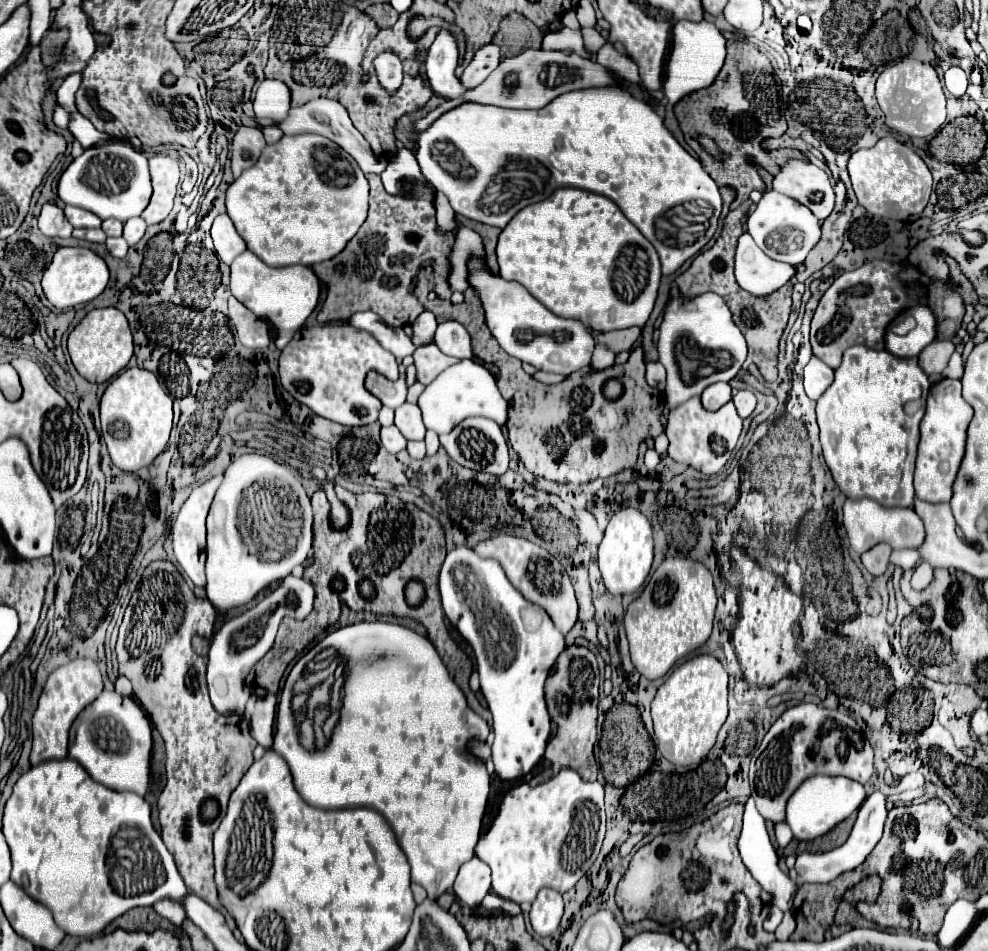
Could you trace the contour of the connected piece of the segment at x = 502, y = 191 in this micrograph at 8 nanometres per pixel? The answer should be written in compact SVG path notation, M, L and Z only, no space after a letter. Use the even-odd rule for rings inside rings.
M610 85L610 87L592 87L592 89L582 89L582 91L572 91L572 93L566 93L566 95L560 95L558 99L554 99L552 103L548 103L546 107L538 109L538 111L516 111L516 109L502 109L502 107L492 107L492 105L478 105L478 103L464 103L448 113L444 113L438 121L432 123L430 129L426 129L420 137L418 137L418 147L414 151L414 155L418 157L418 165L420 165L420 171L422 175L434 185L436 191L444 193L452 205L452 209L468 219L474 219L474 221L480 221L480 223L486 223L486 225L494 225L494 227L500 227L504 229L508 225L508 221L520 211L524 209L526 205L532 205L532 203L538 203L538 201L544 201L546 197L552 195L554 189L558 187L578 187L578 189L586 189L586 191L592 191L592 193L598 193L598 195L604 195L608 199L612 199L620 211L638 227L638 231L654 245L654 249L658 251L660 255L660 263L662 263L662 275L672 275L676 273L676 269L680 269L690 257L694 257L696 253L700 253L700 249L712 239L714 231L716 231L716 221L722 213L722 197L720 197L720 191L718 191L718 185L714 183L714 179L704 171L702 163L698 159L694 159L676 139L674 135L664 127L664 121L662 117L646 103L646 101L640 101L640 99L634 99L628 91L624 91L622 87L618 85ZM692 199L704 199L708 201L712 207L714 207L714 217L712 217L712 225L708 229L708 233L698 239L694 245L690 247L668 247L664 245L656 233L654 233L654 223L660 215L664 215L670 207L676 207L676 205L682 205L686 201L692 201Z

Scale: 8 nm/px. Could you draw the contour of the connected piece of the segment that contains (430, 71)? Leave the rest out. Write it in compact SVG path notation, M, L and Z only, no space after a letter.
M440 31L436 41L432 43L428 55L426 55L426 79L436 95L448 93L448 95L462 95L466 89L460 85L458 77L454 75L454 69L459 62L459 51L456 39L450 31Z

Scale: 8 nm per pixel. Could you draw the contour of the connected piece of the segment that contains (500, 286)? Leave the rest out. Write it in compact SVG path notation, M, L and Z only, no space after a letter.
M480 257L468 259L468 283L482 301L490 333L496 337L496 341L508 355L514 355L516 359L530 363L540 371L564 375L570 375L572 371L590 365L590 357L596 343L580 321L562 319L554 315L520 283L502 279L500 275L486 271L484 259Z

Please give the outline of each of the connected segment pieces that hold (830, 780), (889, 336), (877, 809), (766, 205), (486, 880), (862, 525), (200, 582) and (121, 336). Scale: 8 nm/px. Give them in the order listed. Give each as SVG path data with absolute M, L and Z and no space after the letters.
M814 775L812 779L806 779L794 795L790 795L786 805L786 823L790 825L792 833L800 841L816 839L824 833L828 833L832 827L836 827L840 821L850 817L852 811L858 807L850 807L852 803L862 803L866 799L864 785L848 779L848 777L826 777L826 775Z
M918 305L904 311L887 327L884 339L885 349L892 355L898 355L902 359L920 355L920 351L936 339L936 319L930 307Z
M872 793L864 803L862 807L858 809L858 819L852 827L852 833L848 837L848 841L828 853L802 853L796 857L796 873L798 873L798 879L802 879L802 883L830 883L832 879L836 879L840 873L844 871L852 871L856 869L866 857L868 853L876 847L876 843L880 841L882 837L882 827L884 827L884 821L886 821L886 797L882 793Z
M766 191L756 205L756 209L750 213L746 221L746 231L752 235L756 245L772 259L784 261L790 265L802 265L810 249L820 241L820 221L812 215L808 207L802 203L780 195L776 191Z
M472 857L466 861L458 871L453 884L453 892L459 896L462 902L470 907L480 904L480 901L488 895L490 891L490 867L480 861L478 857Z
M846 499L844 503L844 527L848 531L848 539L852 549L862 555L864 551L868 551L870 547L878 545L878 543L888 543L894 549L904 549L904 547L920 547L920 543L926 537L924 531L924 523L922 519L918 519L914 509L888 509L882 507L880 503L872 501L872 499Z
M216 475L210 481L206 481L200 487L196 487L190 493L190 497L186 499L186 503L182 505L178 517L176 517L174 525L172 525L172 531L170 531L170 537L172 537L172 543L174 543L174 555L176 555L178 563L180 563L180 567L194 581L196 587L204 587L206 585L206 575L204 575L204 561L206 561L206 555L204 555L204 549L206 549L206 515L208 515L210 503L214 499L214 493L216 493L220 481L222 481L222 477Z
M106 307L106 309L92 309L70 333L68 337L68 351L70 359L76 367L76 371L90 383L104 383L112 379L118 371L122 371L132 353L132 333L128 327L128 319L124 317L122 311L116 307Z

